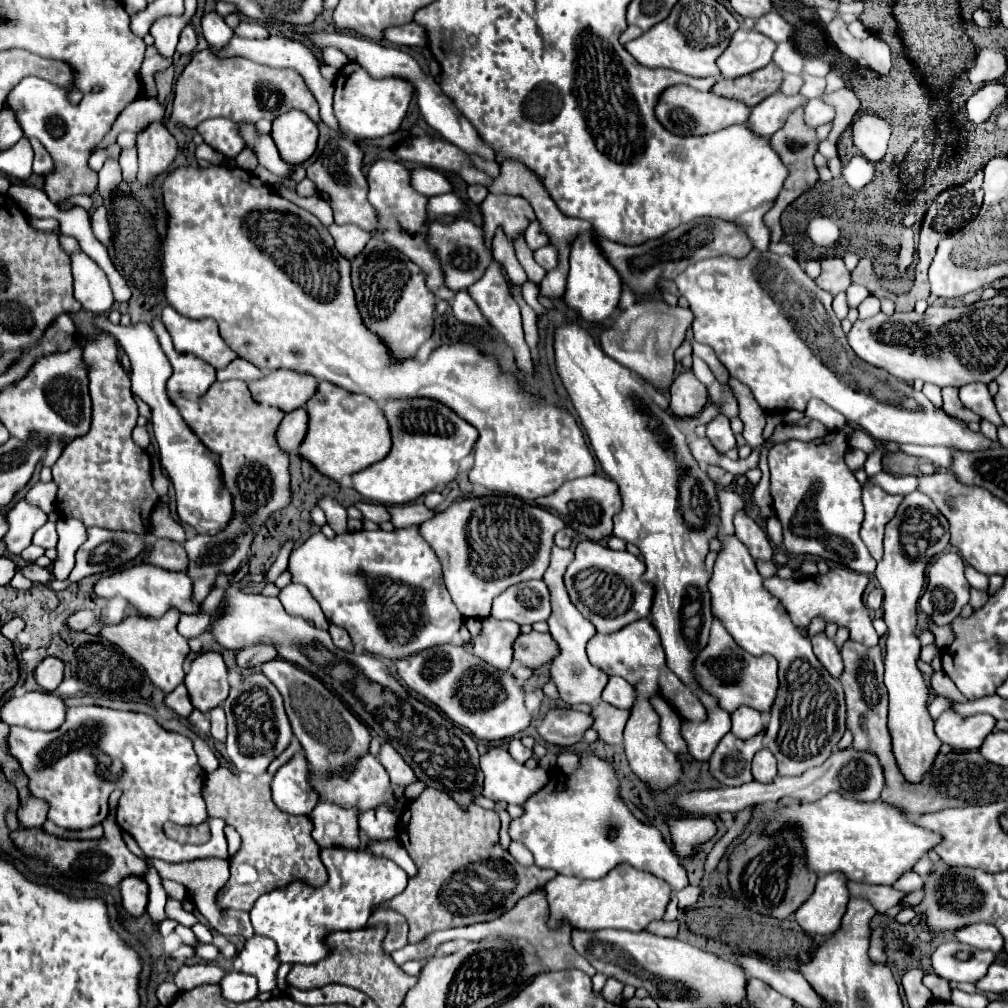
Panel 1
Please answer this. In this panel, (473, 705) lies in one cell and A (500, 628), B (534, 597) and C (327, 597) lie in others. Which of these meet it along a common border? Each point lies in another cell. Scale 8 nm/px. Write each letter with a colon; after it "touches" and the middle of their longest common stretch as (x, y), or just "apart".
A: touches (487, 661)
B: apart
C: touches (424, 649)

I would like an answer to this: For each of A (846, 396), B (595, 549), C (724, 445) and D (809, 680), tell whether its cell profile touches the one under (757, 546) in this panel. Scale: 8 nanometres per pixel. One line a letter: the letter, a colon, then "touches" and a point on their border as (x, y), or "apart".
A: apart
B: apart
C: apart
D: touches (744, 546)

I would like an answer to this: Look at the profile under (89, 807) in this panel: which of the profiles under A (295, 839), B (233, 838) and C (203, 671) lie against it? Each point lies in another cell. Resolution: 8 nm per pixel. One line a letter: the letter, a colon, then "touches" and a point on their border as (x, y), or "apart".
A: touches (205, 804)
B: touches (227, 841)
C: apart

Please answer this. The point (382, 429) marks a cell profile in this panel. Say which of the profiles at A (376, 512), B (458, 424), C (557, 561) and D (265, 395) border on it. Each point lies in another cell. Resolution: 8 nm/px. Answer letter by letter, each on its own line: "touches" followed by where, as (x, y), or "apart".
A: apart
B: touches (391, 442)
C: apart
D: touches (312, 395)

